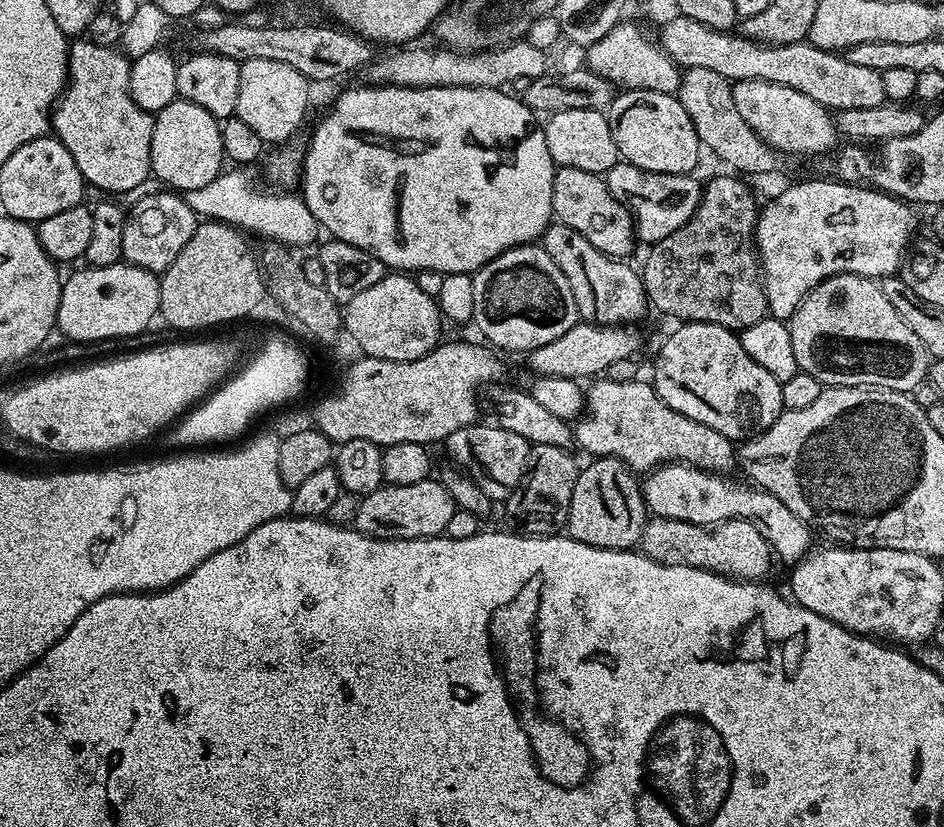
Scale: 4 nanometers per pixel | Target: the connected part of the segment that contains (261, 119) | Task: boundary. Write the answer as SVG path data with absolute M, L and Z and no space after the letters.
M250 58L240 65L235 119L246 122L246 126L250 126L250 130L254 130L254 134L258 134L258 138L262 138L265 145L283 145L291 141L288 139L303 126L304 119L308 116L308 88L310 88L310 81L302 74L298 74L294 66L286 62L273 62L266 58Z

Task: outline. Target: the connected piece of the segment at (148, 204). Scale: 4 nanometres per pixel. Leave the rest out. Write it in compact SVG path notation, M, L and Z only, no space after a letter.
M172 190L152 194L131 205L126 222L126 231L122 237L122 254L127 263L145 268L157 274L163 274L182 254L182 246L190 242L198 223L196 211L185 202L183 195Z

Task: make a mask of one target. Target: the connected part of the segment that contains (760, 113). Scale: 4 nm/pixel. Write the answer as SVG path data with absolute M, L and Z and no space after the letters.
M737 80L731 85L734 106L746 118L749 126L777 153L789 152L792 156L820 156L837 147L838 133L833 113L814 98L790 86L769 80Z

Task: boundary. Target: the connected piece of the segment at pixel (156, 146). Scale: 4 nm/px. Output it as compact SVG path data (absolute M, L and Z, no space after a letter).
M177 98L154 116L154 134L150 138L152 176L172 190L181 193L198 190L206 182L214 182L226 164L221 121L210 110L194 106L194 102Z

